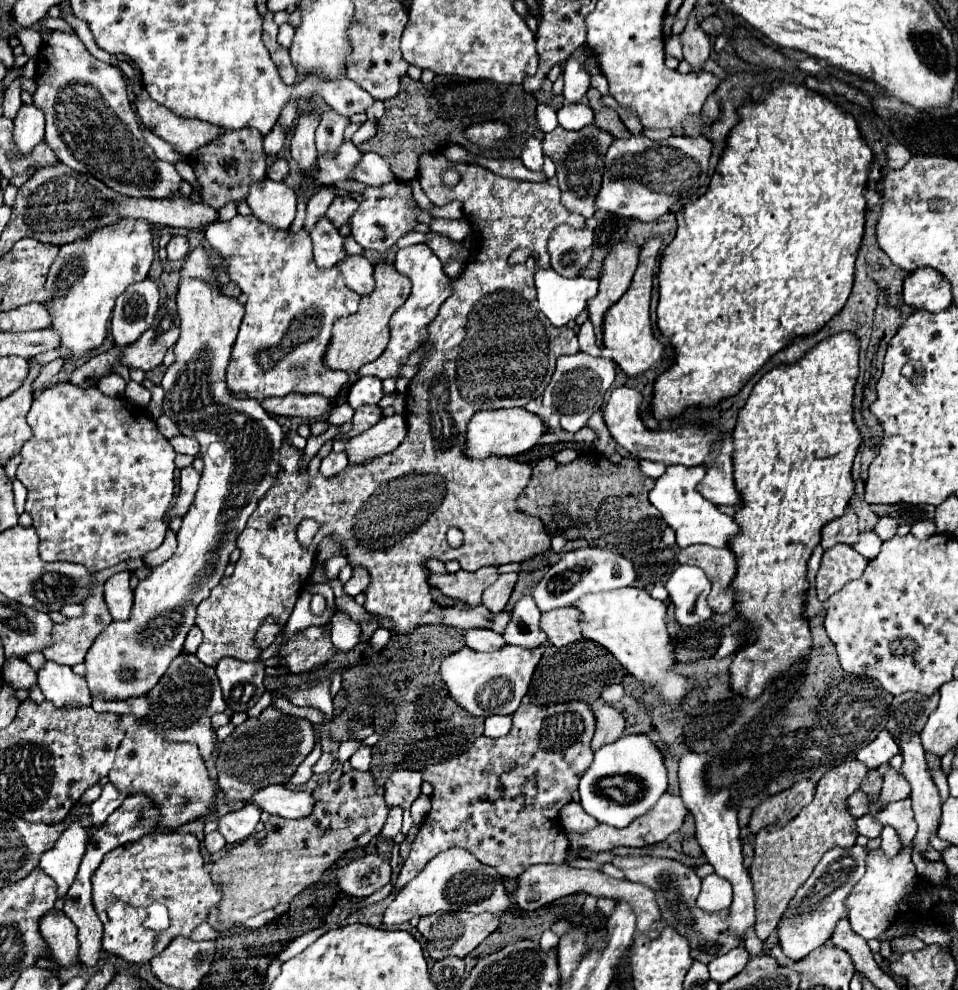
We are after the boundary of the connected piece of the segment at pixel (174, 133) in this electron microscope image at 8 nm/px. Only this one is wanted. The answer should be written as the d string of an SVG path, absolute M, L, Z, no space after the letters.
M140 92L136 96L136 112L154 134L158 134L162 140L166 140L178 154L190 156L200 146L208 144L210 140L216 140L224 130L202 122L202 120L188 120L180 118L174 112L168 112L168 108L156 104L148 92Z

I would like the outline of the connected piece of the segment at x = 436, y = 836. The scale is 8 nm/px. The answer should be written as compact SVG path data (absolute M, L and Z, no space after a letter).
M566 702L554 706L520 704L512 714L512 730L502 738L480 736L462 754L428 766L422 776L434 786L430 796L432 808L412 842L410 856L406 858L396 888L406 886L436 854L448 848L464 848L472 852L482 864L496 868L502 876L516 878L528 866L534 864L562 864L568 848L568 838L560 826L556 826L558 812L572 800L578 788L580 776L592 764L590 740L594 736L596 716L584 702Z

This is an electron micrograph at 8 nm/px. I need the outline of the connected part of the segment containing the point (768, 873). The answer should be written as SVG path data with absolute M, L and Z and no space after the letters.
M858 760L842 762L840 766L828 770L822 776L816 786L814 800L806 808L802 808L796 818L786 822L782 828L768 824L756 834L750 876L756 892L756 936L760 940L766 940L774 932L788 902L792 900L796 890L808 880L822 854L834 846L850 848L856 842L858 832L854 826L854 818L846 810L846 798L860 788L866 772L868 768Z

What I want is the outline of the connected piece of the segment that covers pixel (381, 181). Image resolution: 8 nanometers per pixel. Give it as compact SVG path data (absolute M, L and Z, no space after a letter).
M376 152L362 154L360 164L356 166L356 172L352 174L352 180L364 182L366 186L384 186L390 182L396 182L394 172L390 170L390 164Z

